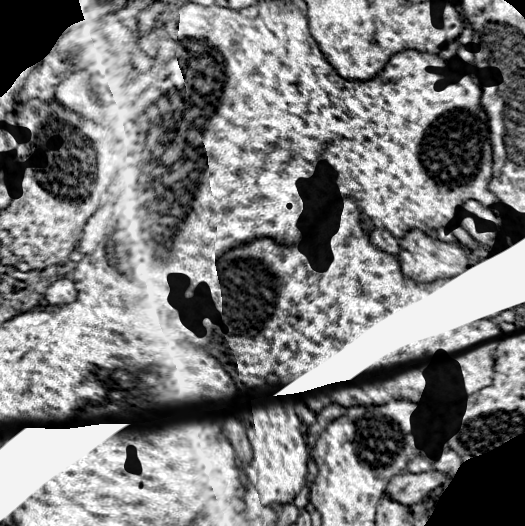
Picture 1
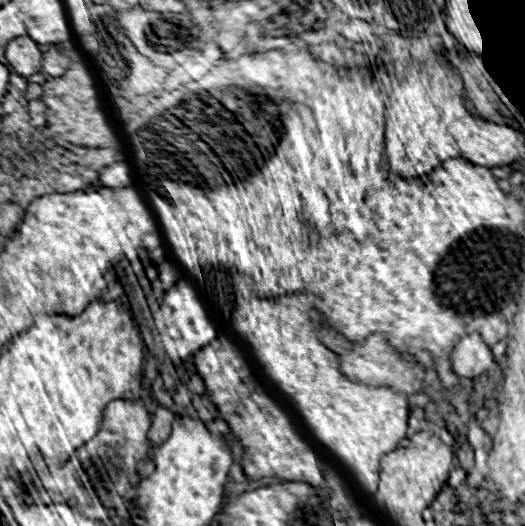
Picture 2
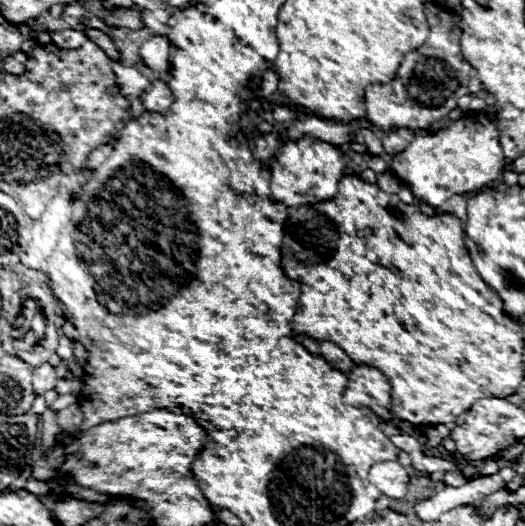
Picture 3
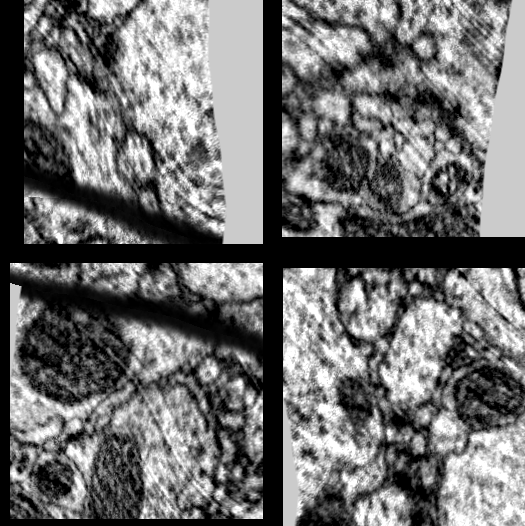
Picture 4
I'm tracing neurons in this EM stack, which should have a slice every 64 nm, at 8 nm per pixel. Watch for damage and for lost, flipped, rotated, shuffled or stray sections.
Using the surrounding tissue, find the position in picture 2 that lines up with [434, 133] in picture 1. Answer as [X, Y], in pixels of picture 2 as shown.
[462, 249]

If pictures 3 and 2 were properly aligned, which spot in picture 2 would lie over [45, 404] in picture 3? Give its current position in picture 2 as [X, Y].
[374, 34]

